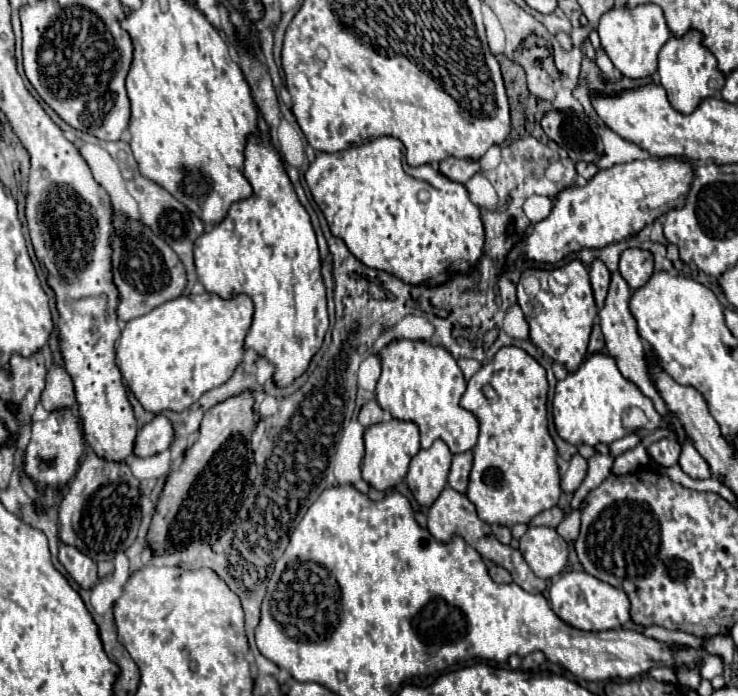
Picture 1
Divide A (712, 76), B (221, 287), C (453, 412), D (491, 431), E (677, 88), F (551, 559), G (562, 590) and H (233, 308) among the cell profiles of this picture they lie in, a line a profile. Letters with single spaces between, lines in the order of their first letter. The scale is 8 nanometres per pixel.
A E
B
C
D
F
G
H

